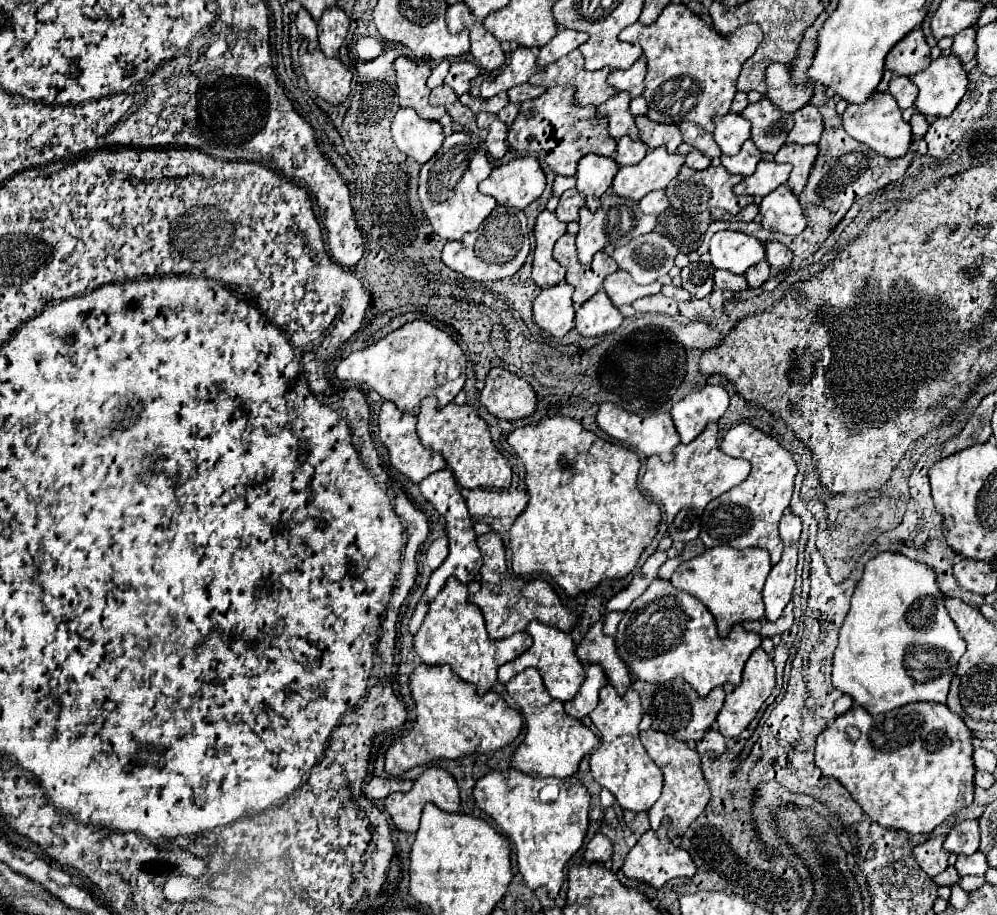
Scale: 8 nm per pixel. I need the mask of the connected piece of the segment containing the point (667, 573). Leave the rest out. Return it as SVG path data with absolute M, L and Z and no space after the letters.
M668 558L668 560L666 560L662 566L660 566L660 570L658 570L658 576L668 580L668 578L672 576L672 572L674 572L674 570L676 570L680 564L682 564L682 560L680 560L680 558Z

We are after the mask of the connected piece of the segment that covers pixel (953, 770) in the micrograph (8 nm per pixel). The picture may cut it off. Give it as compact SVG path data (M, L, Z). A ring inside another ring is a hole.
M916 702L904 708L894 708L880 716L870 716L860 706L852 706L846 714L838 716L830 726L826 726L816 738L816 766L824 776L834 776L846 790L864 806L864 812L880 826L904 830L908 834L930 834L948 816L956 814L960 808L972 804L974 796L974 744L972 730L964 720L954 714L946 704Z

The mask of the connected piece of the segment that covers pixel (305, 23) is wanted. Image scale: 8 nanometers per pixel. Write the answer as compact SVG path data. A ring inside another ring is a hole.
M304 8L298 12L296 18L296 26L298 32L308 40L308 50L318 48L318 34L316 34L316 20L312 20L312 16L308 16L308 12L304 12Z

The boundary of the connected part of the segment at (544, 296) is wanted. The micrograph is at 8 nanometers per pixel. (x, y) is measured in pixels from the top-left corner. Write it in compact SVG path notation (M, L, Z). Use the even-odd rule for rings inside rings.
M570 284L544 288L534 300L534 324L556 338L562 338L574 326L572 292L574 288Z

